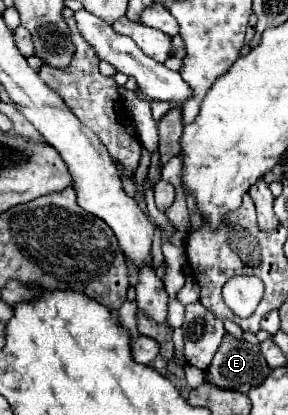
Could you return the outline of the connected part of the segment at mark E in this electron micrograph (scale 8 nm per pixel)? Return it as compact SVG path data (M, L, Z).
M226 334L212 364L206 368L206 382L248 394L250 388L268 378L268 372L272 370L258 346Z

